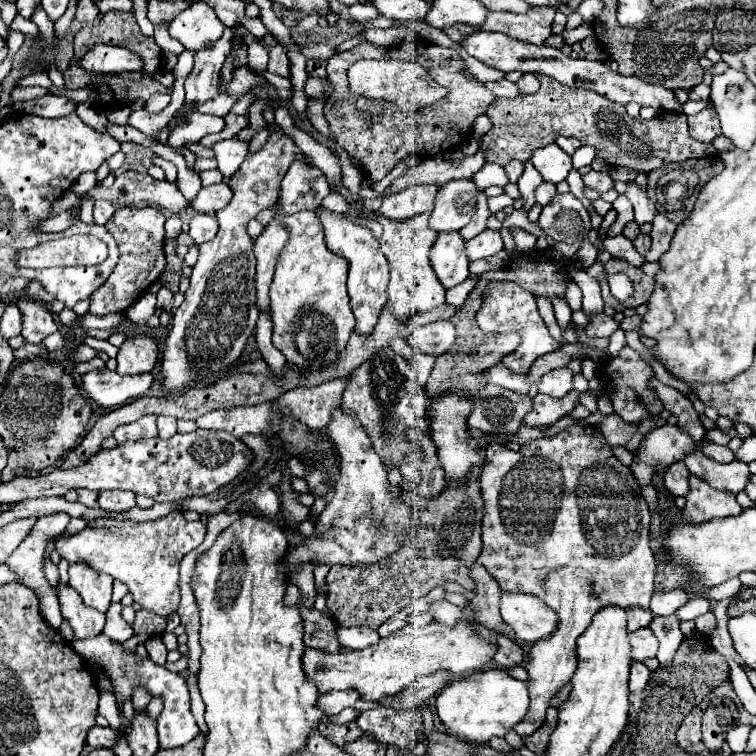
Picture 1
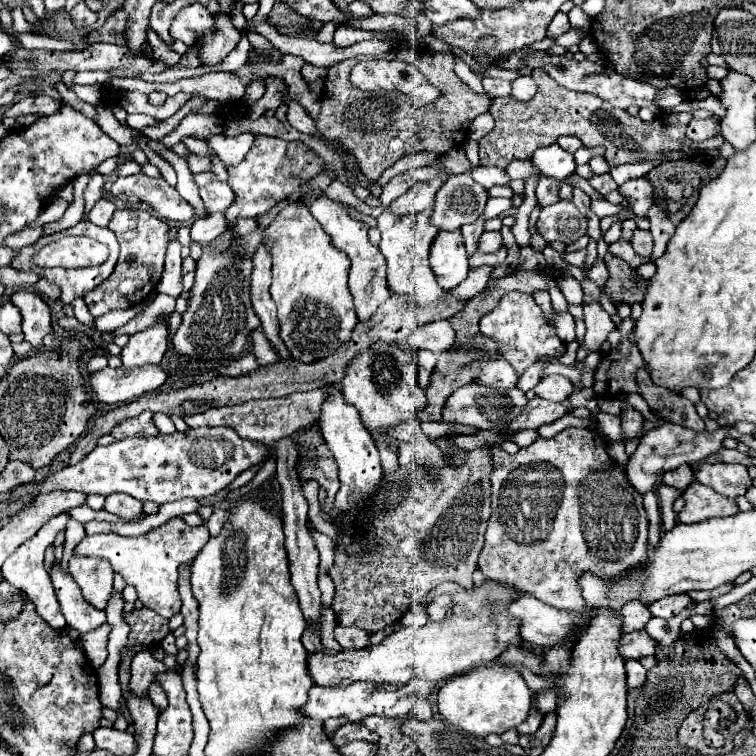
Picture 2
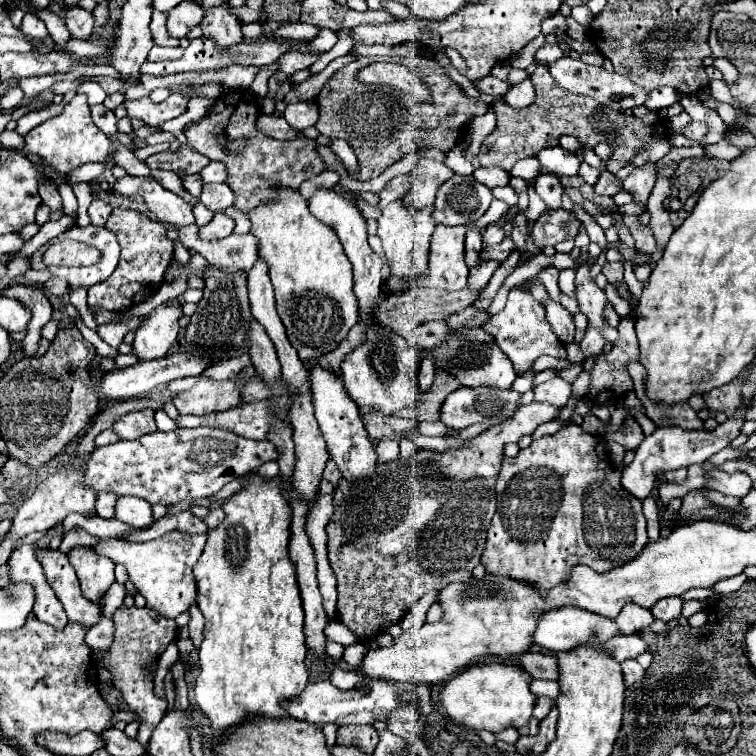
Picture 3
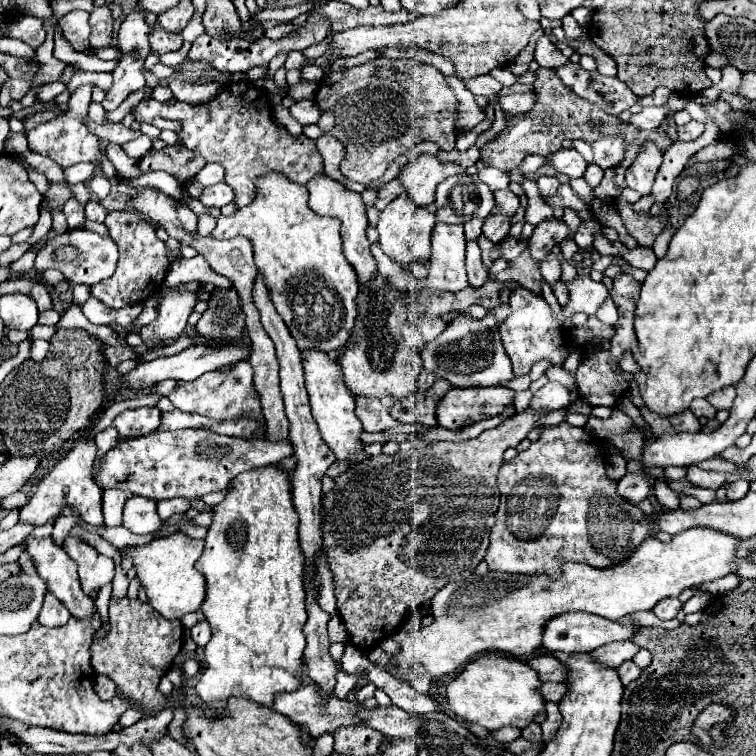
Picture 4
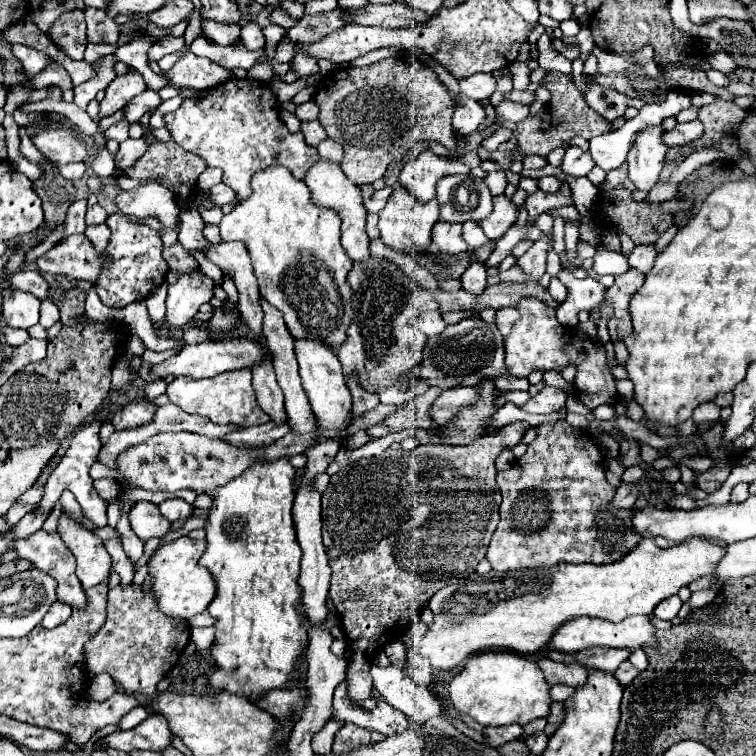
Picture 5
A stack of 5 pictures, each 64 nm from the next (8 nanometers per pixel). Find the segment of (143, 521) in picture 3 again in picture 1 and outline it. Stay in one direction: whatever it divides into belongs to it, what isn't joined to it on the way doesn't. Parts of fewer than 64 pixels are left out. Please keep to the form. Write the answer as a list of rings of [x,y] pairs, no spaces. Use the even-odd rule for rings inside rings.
[[[124,490],[98,492],[98,506],[110,512],[128,512],[132,506],[136,506],[134,492],[124,492]]]

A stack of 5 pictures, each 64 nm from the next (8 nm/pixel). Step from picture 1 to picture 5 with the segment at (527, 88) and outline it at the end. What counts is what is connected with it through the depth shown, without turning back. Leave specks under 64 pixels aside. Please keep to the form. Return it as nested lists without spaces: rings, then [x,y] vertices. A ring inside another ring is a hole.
[[[502,100],[496,106],[496,114],[498,114],[498,118],[506,118],[510,122],[520,122],[520,120],[524,120],[524,116],[530,114],[530,106],[528,104],[510,102],[510,100]]]

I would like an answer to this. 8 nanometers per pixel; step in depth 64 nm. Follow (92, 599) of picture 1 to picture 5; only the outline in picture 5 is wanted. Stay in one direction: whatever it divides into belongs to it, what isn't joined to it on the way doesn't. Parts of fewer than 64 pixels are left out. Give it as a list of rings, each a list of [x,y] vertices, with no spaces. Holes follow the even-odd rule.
[[[64,514],[58,522],[58,534],[78,562],[76,576],[80,578],[84,590],[104,582],[110,576],[112,558],[104,550],[102,540],[98,536],[94,536],[90,530],[76,524]]]

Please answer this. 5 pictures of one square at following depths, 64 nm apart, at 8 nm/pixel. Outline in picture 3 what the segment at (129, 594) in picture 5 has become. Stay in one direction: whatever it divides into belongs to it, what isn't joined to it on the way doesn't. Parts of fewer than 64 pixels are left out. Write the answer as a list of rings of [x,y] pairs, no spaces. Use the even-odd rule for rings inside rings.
[[[136,606],[118,608],[114,614],[114,624],[116,624],[114,644],[110,646],[110,652],[102,658],[100,666],[108,668],[112,672],[114,684],[122,692],[122,702],[128,706],[130,712],[134,712],[138,716],[140,732],[138,732],[136,740],[140,744],[144,744],[144,748],[148,748],[148,740],[150,740],[156,724],[160,722],[160,718],[166,714],[168,704],[154,696],[152,678],[144,674],[144,662],[156,660],[156,656],[166,648],[166,644],[176,638],[176,624],[174,624],[174,620],[162,618],[158,612],[154,612],[152,608],[146,608],[146,606],[144,608],[136,608]]]

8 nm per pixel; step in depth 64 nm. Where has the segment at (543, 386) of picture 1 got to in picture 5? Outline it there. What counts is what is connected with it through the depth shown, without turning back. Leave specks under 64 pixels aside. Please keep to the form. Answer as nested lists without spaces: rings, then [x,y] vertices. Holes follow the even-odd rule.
[[[544,386],[536,396],[532,396],[522,410],[532,414],[550,414],[566,406],[566,392],[556,386]]]

